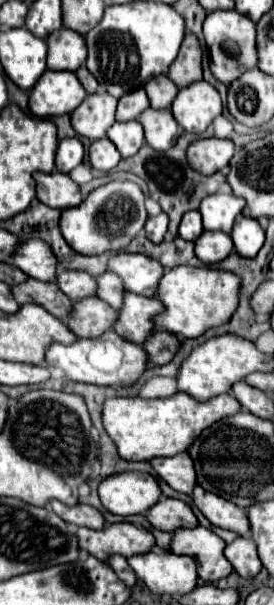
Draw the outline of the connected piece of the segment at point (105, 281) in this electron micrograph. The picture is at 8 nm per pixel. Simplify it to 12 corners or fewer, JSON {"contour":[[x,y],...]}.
{"contour":[[119,275],[97,277],[97,297],[121,309],[125,285]]}

